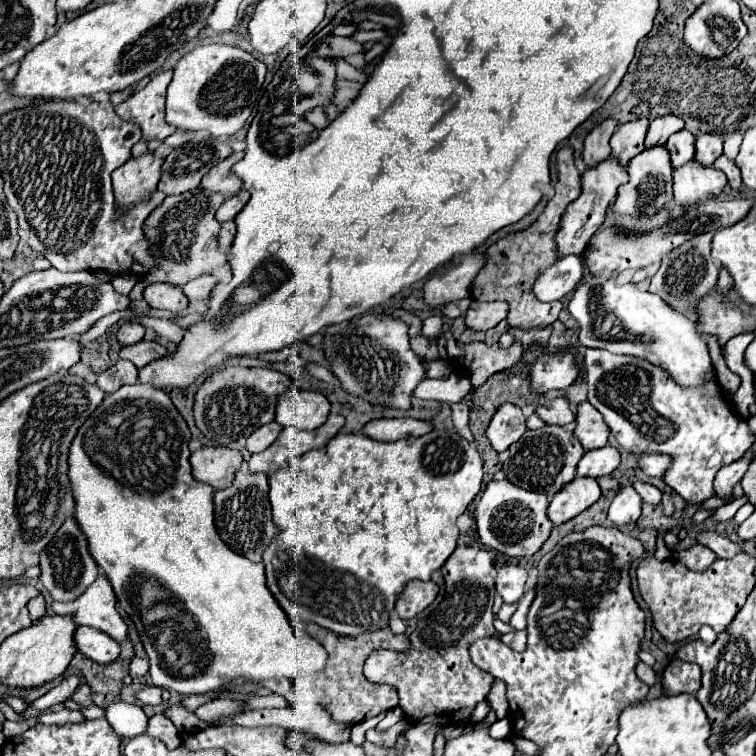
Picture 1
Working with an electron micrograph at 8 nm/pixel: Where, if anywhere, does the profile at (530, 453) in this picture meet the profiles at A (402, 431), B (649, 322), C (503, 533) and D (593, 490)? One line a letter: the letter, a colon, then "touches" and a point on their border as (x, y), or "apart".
A: apart
B: apart
C: touches (525, 489)
D: touches (563, 486)

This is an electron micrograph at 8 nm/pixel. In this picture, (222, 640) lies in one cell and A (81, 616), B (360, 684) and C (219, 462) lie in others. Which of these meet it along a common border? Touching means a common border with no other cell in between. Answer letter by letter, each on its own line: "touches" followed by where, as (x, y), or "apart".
A: touches (112, 589)
B: touches (319, 644)
C: touches (196, 478)

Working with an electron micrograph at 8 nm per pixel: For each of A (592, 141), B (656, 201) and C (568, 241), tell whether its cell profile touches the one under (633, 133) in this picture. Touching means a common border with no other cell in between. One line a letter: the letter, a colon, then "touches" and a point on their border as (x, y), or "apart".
A: touches (610, 138)
B: touches (635, 156)
C: touches (618, 160)

